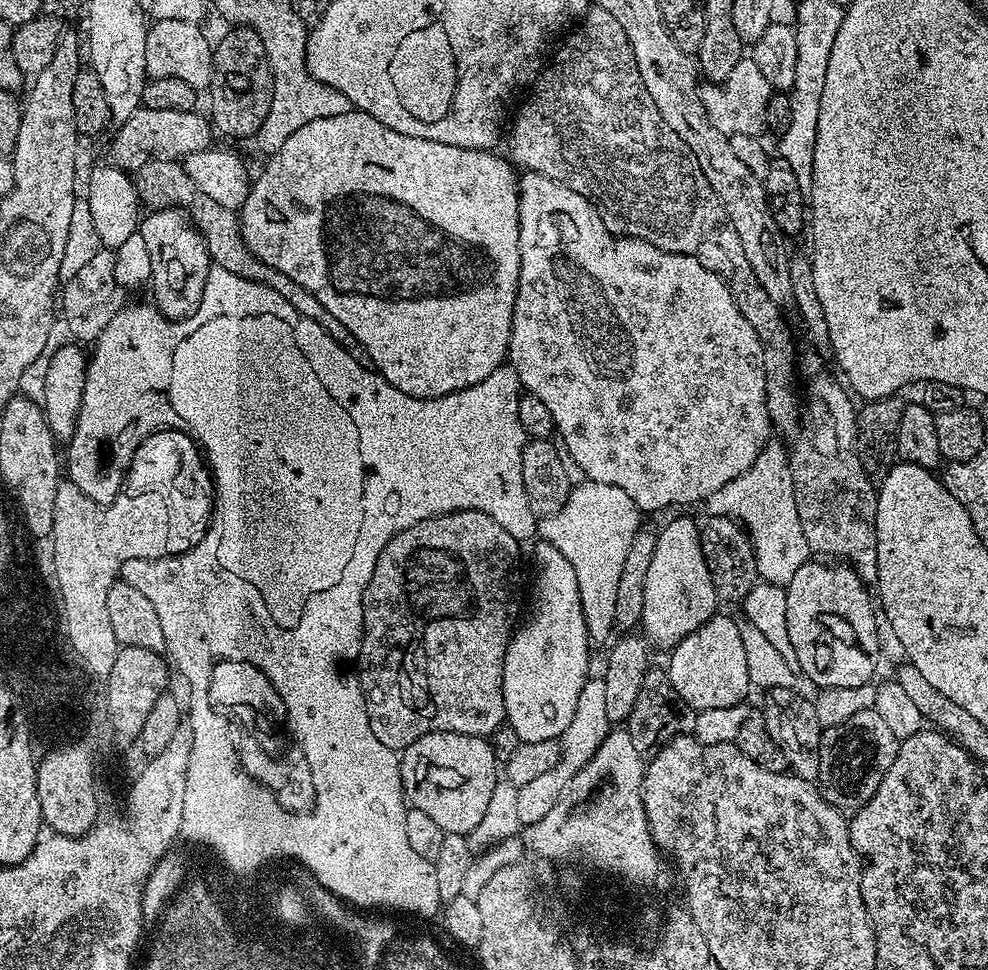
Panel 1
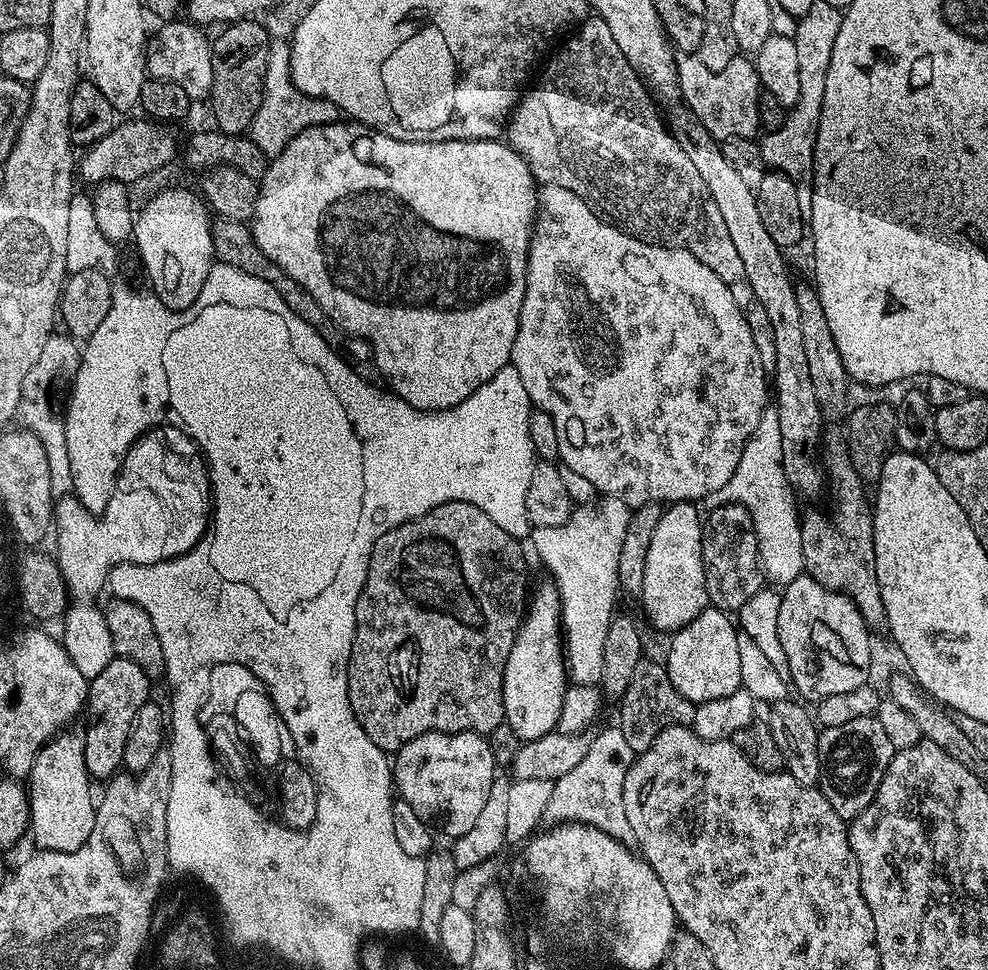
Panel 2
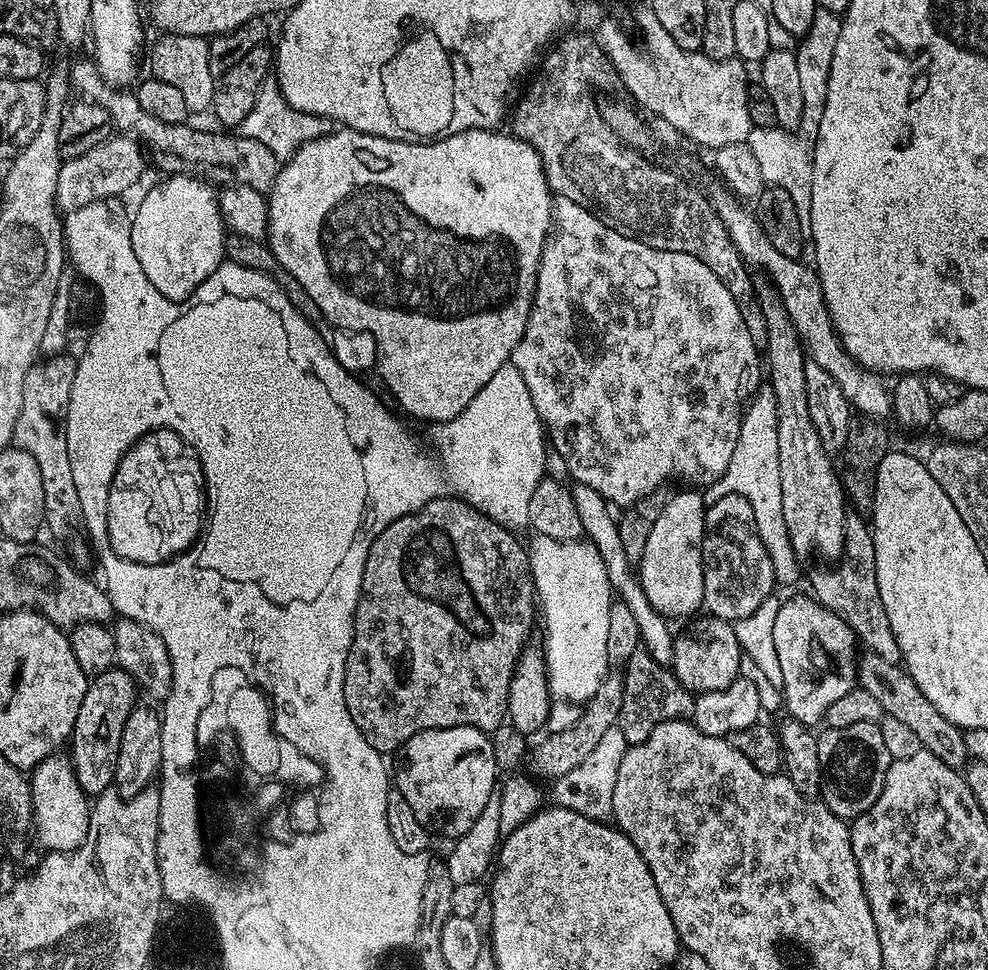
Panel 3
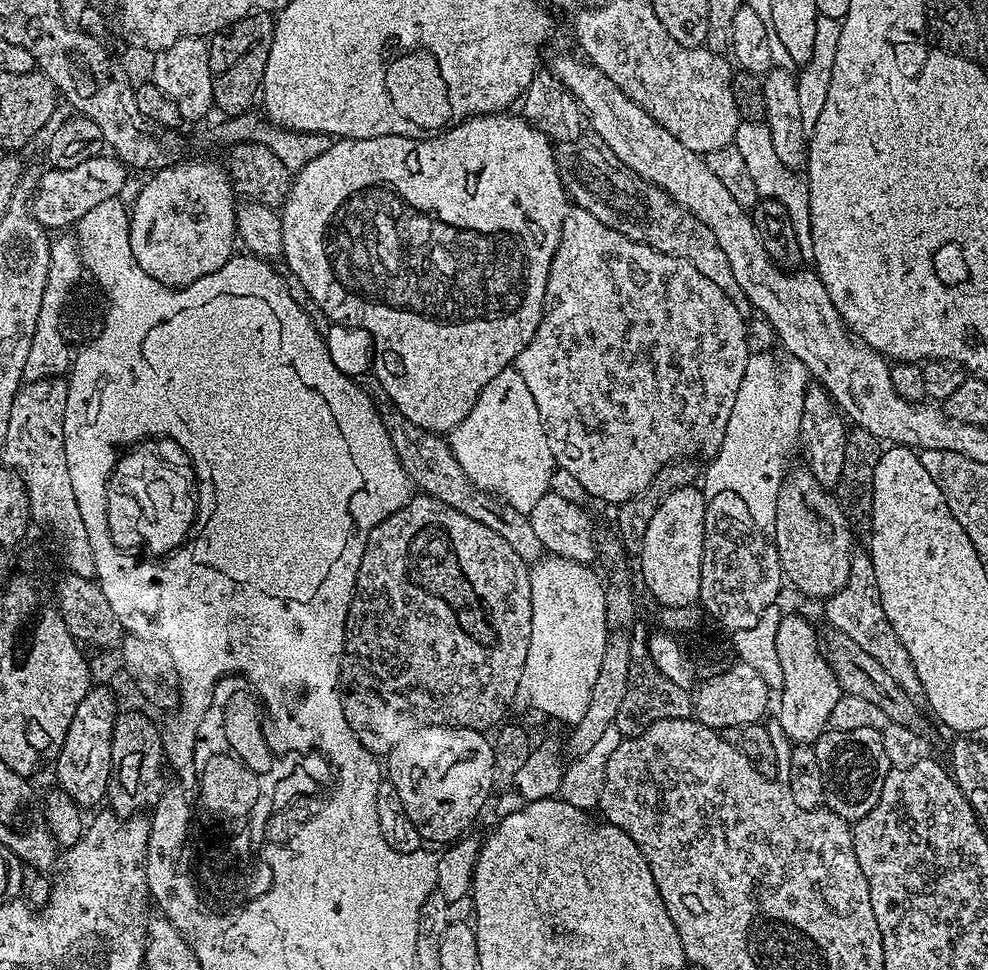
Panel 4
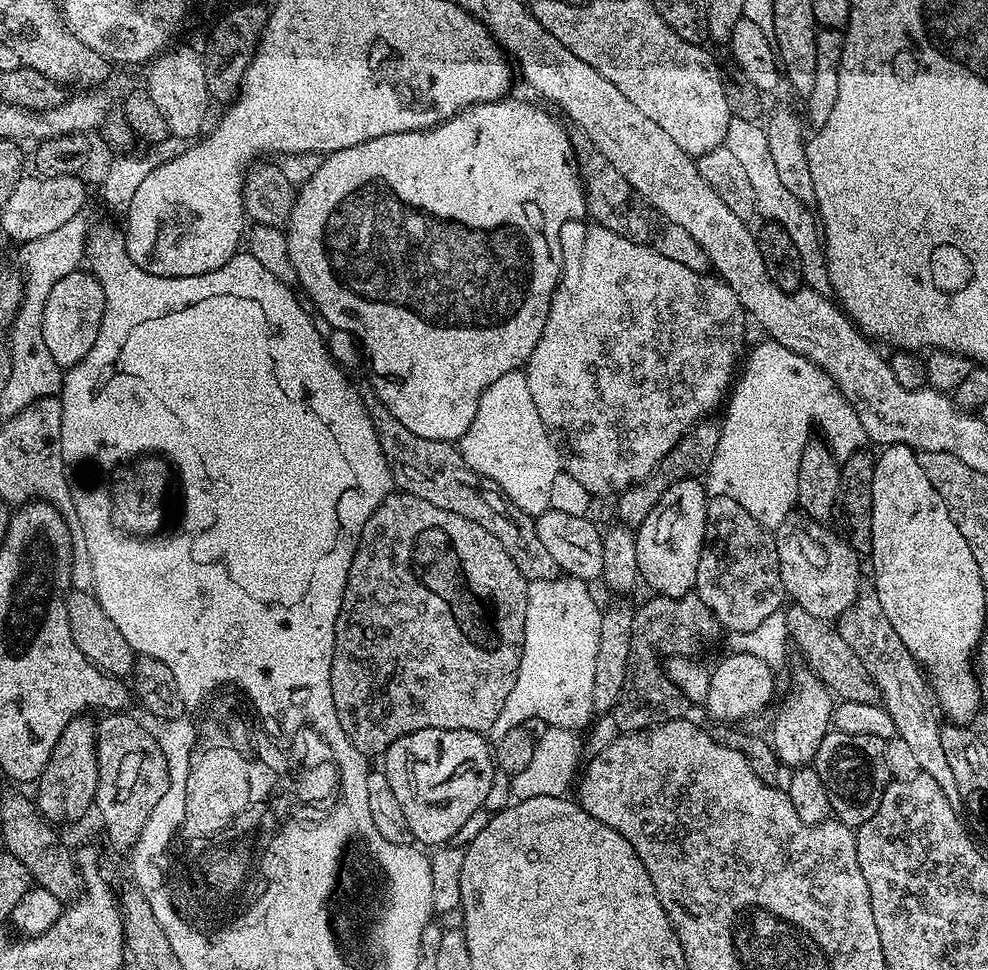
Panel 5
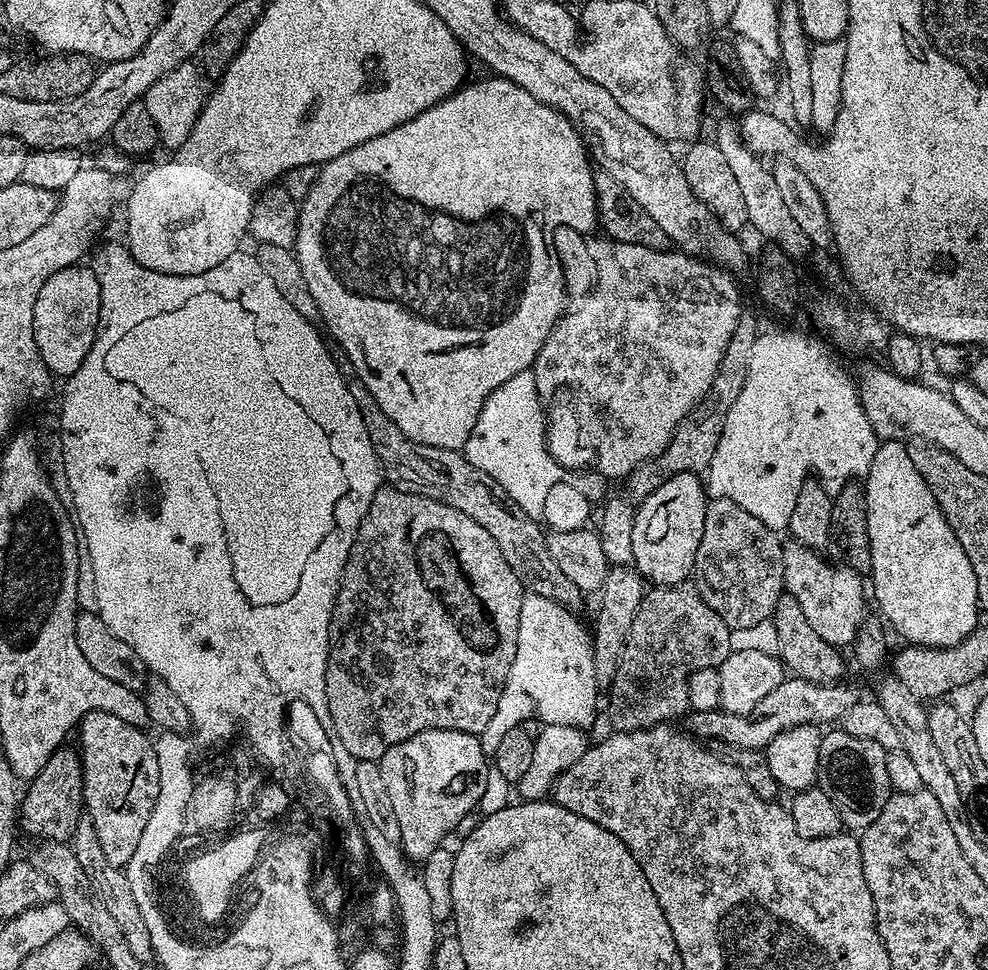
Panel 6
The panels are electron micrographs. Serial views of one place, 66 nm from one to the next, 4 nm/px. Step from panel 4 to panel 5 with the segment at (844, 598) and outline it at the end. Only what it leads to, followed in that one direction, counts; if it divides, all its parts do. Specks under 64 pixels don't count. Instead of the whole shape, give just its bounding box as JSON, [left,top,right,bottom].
[838,591,959,805]

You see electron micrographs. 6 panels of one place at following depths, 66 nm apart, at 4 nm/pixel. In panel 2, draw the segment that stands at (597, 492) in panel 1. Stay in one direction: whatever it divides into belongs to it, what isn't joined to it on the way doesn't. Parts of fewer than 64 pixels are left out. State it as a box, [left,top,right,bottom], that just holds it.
[532,498,630,685]

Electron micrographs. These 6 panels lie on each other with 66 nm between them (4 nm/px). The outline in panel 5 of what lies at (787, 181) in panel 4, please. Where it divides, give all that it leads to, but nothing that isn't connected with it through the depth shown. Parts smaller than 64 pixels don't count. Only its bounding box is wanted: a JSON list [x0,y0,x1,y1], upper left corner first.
[723,114,833,299]

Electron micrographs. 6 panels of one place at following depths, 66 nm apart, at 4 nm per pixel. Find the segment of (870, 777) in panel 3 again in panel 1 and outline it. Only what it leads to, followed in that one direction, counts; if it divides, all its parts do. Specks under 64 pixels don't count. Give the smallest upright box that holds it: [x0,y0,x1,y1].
[818,708,900,814]

